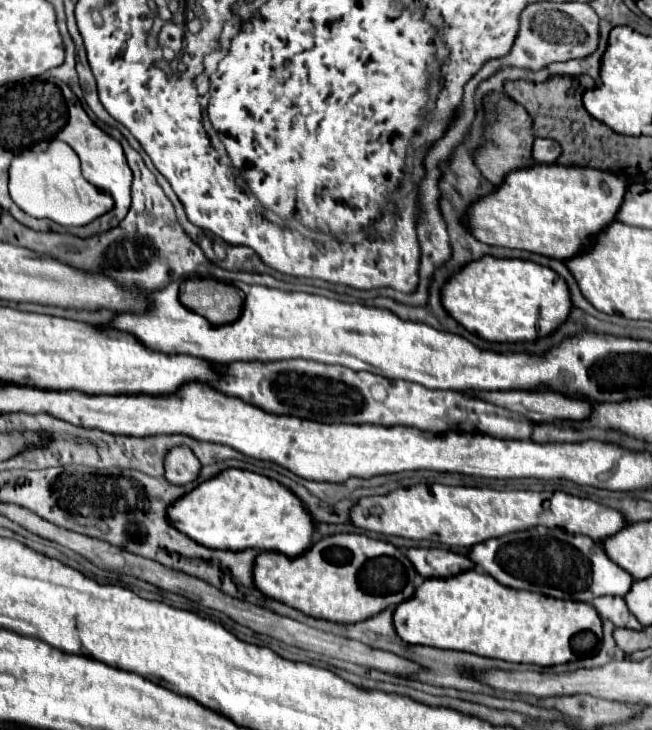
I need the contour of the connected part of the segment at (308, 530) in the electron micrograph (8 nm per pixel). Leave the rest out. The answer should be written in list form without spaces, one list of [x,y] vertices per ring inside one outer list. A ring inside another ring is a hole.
[[[236,468],[220,472],[176,500],[168,508],[168,518],[180,532],[208,548],[228,550],[230,544],[236,544],[236,550],[274,550],[286,556],[306,552],[312,546],[316,526],[306,504],[302,504],[290,488],[274,478]]]

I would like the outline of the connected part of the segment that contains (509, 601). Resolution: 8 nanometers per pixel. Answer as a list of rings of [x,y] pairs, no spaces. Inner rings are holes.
[[[478,568],[452,578],[424,580],[416,588],[414,598],[396,608],[394,626],[406,644],[464,650],[538,666],[582,660],[602,646],[602,618],[592,604],[514,590]]]

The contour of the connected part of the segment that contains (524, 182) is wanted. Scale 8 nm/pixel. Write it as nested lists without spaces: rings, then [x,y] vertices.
[[[538,164],[532,168],[516,170],[510,176],[506,176],[504,184],[496,188],[494,194],[484,196],[470,206],[468,210],[470,230],[474,238],[478,238],[484,244],[528,250],[564,262],[568,258],[578,256],[580,252],[588,252],[596,236],[616,220],[616,214],[624,202],[626,182],[628,180],[622,178],[622,174],[602,172],[594,168],[580,168],[580,166]]]

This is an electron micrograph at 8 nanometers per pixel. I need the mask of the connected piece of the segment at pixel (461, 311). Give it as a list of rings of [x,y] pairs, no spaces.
[[[492,256],[474,260],[466,264],[460,274],[452,276],[452,280],[442,288],[442,304],[448,314],[454,316],[456,322],[460,322],[468,332],[488,342],[536,342],[538,338],[556,332],[556,328],[566,322],[572,310],[570,290],[564,278],[558,276],[552,268],[528,260],[502,260]]]

